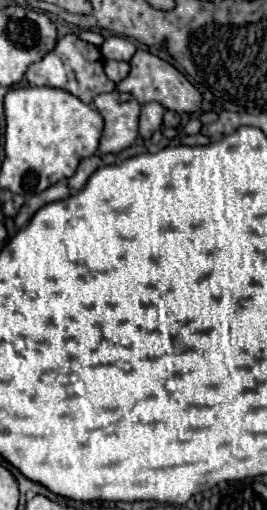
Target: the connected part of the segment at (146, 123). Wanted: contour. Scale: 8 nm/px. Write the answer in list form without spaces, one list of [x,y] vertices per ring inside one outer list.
[[[149,102],[141,108],[141,118],[139,118],[139,134],[143,138],[151,138],[153,132],[161,128],[165,108],[159,102]]]

